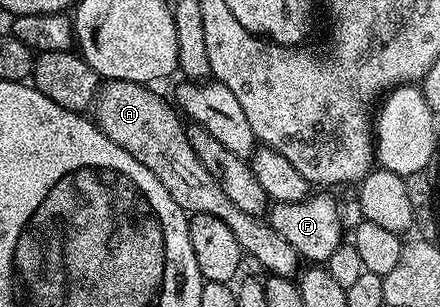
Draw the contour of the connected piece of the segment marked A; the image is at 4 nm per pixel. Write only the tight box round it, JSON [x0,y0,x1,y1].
[94,81,302,278]

